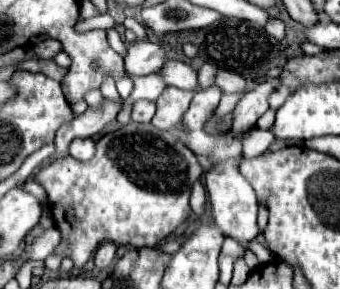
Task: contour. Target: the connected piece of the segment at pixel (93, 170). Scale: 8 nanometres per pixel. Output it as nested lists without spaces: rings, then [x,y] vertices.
[[[129,123],[127,127],[103,135],[95,145],[97,151],[91,161],[79,161],[67,155],[65,159],[53,159],[35,175],[35,181],[43,185],[47,193],[55,227],[61,231],[61,243],[55,255],[69,257],[75,267],[83,267],[103,241],[131,247],[155,247],[191,215],[189,193],[203,173],[197,157],[185,143],[181,145],[173,133],[155,127],[151,131],[141,131],[141,127],[141,123]]]

